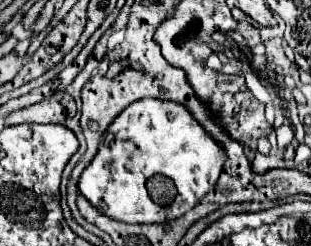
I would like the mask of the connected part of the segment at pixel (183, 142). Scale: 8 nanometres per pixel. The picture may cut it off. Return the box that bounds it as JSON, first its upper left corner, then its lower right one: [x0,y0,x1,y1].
[79,98,227,224]

